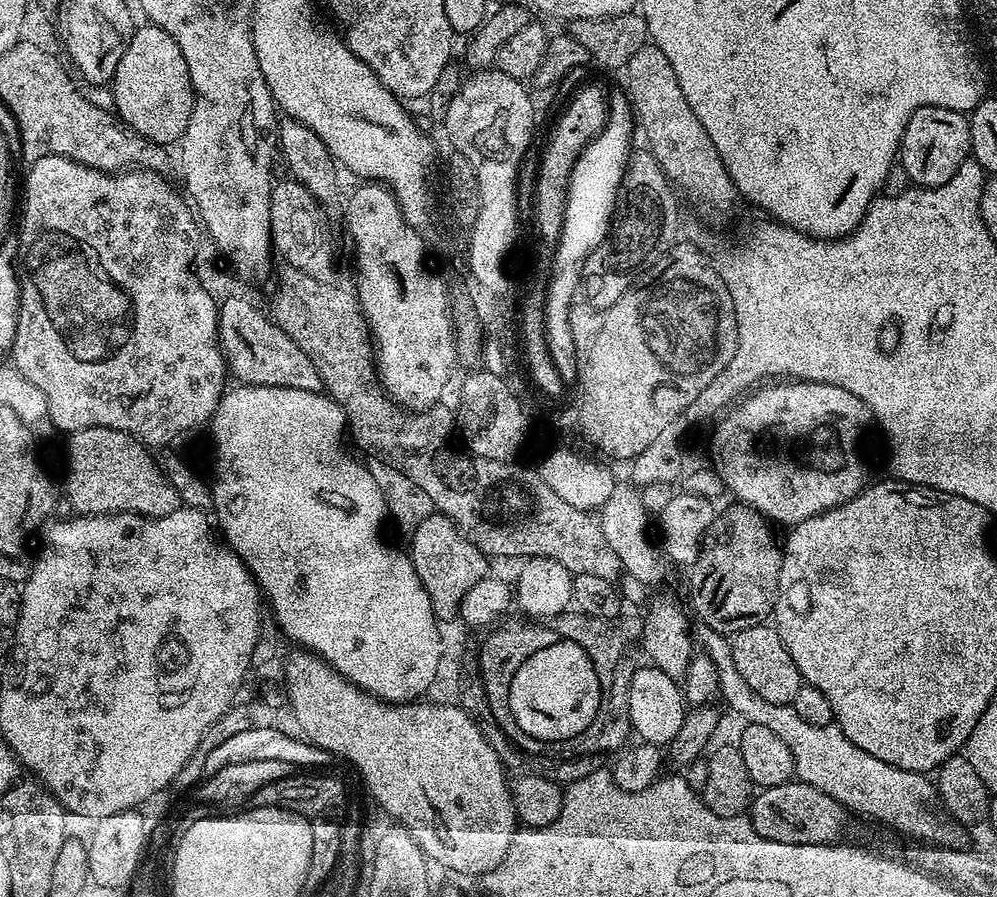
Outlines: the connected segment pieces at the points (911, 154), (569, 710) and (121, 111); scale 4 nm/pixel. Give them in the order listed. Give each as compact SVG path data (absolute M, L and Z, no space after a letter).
M922 106L915 112L902 134L898 153L899 167L904 167L904 172L912 179L913 185L937 188L958 174L958 166L969 160L972 150L968 121L969 117L965 113L945 108Z
M557 639L555 644L538 650L536 655L526 658L512 676L508 701L512 719L524 725L527 731L535 732L543 740L569 740L590 726L592 719L600 712L600 689L602 679L592 665L589 649L576 645L570 640Z
M147 26L148 28L137 27L132 34L131 42L126 46L126 50L122 54L122 62L118 62L118 70L112 76L110 81L110 89L112 88L112 100L116 103L114 112L117 117L132 131L137 132L140 136L145 136L147 140L154 141L155 144L161 146L169 146L168 144L175 145L180 137L184 135L186 126L190 122L190 114L192 113L192 101L194 99L192 94L192 79L188 73L186 66L186 58L182 54L182 50L178 50L178 42L174 42L174 38L170 38L170 34L166 34L166 30L157 28L155 26Z

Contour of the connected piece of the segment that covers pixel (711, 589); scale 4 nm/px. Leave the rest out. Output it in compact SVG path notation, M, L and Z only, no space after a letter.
M747 506L735 507L715 517L704 535L697 560L690 568L691 611L694 616L696 611L700 624L725 634L753 628L773 615L784 557L781 541L776 541L769 521Z

